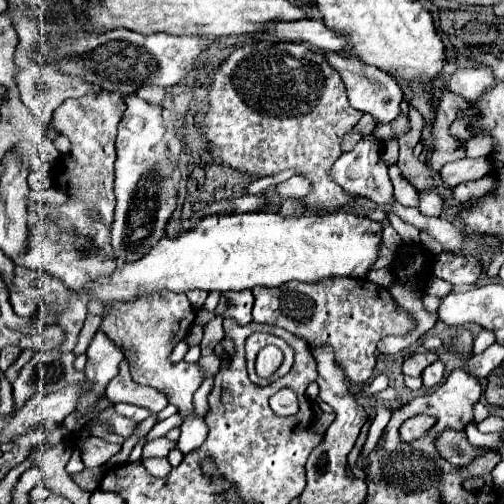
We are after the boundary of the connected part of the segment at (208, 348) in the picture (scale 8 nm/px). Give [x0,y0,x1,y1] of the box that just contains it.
[201,316,225,356]

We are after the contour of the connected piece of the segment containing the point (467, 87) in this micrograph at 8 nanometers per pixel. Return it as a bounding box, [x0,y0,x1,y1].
[437,62,495,100]

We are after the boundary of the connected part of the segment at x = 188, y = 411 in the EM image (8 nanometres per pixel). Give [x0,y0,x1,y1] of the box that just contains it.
[101,290,208,454]

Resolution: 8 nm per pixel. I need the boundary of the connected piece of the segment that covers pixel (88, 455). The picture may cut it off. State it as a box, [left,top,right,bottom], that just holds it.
[81,438,121,468]

